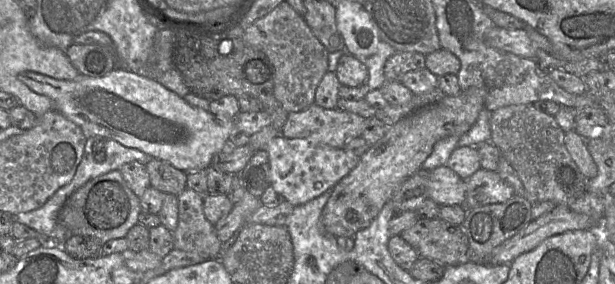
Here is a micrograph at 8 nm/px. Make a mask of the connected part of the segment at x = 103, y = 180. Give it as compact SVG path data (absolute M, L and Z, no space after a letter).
M113 170L73 191L58 214L58 223L65 225L73 235L99 240L102 246L110 240L125 238L128 231L138 223L141 212L139 197L127 185L121 172Z

